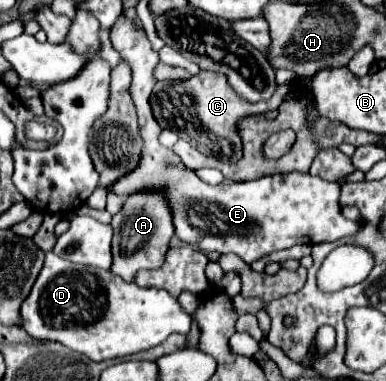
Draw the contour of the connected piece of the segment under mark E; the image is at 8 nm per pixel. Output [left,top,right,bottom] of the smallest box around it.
[107,16,359,264]

